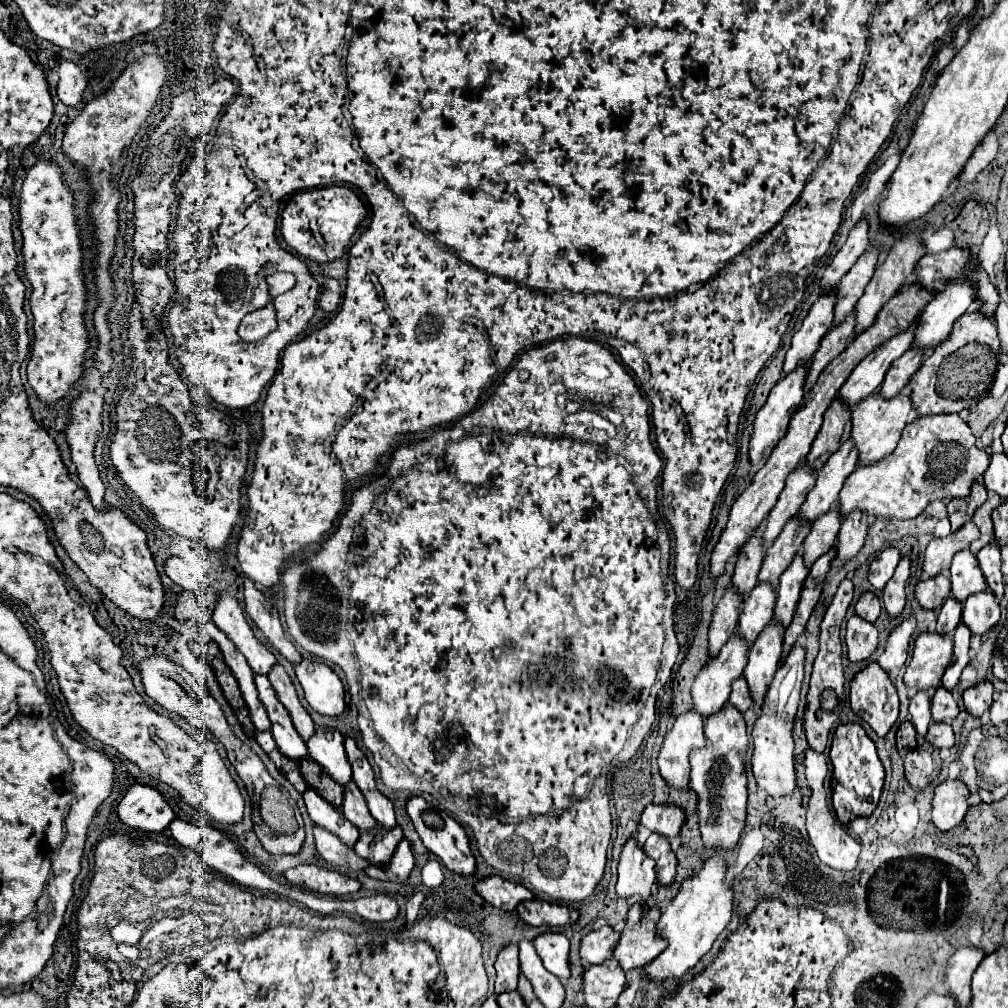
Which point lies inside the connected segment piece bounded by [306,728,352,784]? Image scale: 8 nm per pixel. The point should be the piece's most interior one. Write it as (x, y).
(328, 752)

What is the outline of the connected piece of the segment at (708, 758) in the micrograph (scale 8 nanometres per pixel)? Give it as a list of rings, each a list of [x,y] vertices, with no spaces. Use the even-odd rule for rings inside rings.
[[[726,704],[722,712],[708,716],[704,724],[706,746],[696,748],[690,754],[690,784],[698,792],[700,810],[700,832],[708,848],[732,850],[740,838],[746,822],[746,770],[744,760],[748,752],[748,736],[742,712],[732,704]]]

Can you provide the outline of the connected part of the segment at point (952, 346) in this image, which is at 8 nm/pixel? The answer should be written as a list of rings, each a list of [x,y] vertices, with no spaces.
[[[962,314],[950,332],[950,336],[934,348],[934,352],[922,362],[920,370],[910,380],[910,398],[920,416],[926,414],[952,414],[970,408],[988,392],[998,368],[1000,342],[996,324],[980,314]]]

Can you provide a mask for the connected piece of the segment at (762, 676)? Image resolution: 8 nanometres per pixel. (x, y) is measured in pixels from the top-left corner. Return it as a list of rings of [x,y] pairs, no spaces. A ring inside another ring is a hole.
[[[772,620],[750,646],[744,678],[748,680],[752,698],[756,702],[762,702],[766,688],[778,670],[782,656],[782,638],[784,638],[784,626],[778,620]]]

